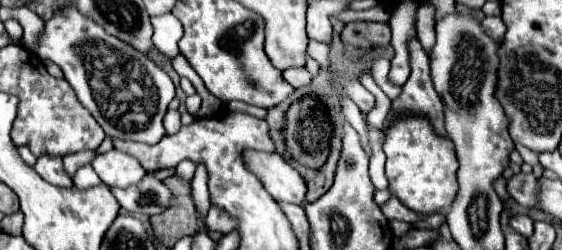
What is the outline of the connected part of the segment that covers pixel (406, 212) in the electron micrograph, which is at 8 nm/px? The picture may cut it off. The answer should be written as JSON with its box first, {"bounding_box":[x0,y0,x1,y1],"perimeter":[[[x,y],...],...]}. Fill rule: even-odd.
{"bounding_box":[381,196,423,224],"perimeter":[[[391,196],[391,198],[385,202],[385,206],[381,206],[381,210],[383,210],[383,214],[385,214],[389,220],[403,220],[403,222],[409,222],[409,224],[415,224],[415,222],[423,220],[421,214],[413,212],[411,208],[405,208],[395,196]]]}

